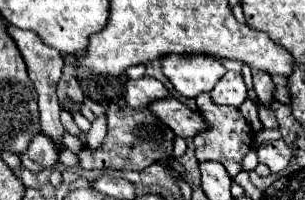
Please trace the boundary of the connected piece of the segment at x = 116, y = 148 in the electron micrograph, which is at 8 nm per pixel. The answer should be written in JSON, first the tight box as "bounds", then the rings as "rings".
{"bounds":[79,104,173,170],"rings":[[[109,104],[107,112],[107,136],[103,144],[97,150],[91,150],[87,146],[81,148],[79,156],[79,168],[93,170],[93,168],[107,168],[107,170],[143,170],[151,166],[157,160],[171,158],[173,150],[173,130],[163,126],[163,122],[157,122],[153,114],[149,114],[147,108],[121,108],[115,104]]]}

